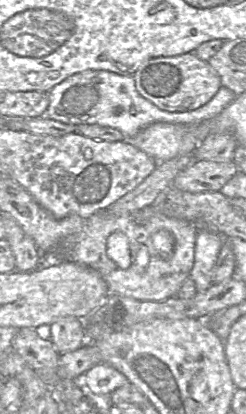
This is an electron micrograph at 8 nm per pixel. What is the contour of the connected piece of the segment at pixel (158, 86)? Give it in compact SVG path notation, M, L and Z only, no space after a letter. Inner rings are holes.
M193 52L145 61L132 75L138 93L161 110L187 112L206 104L220 89L218 74Z

